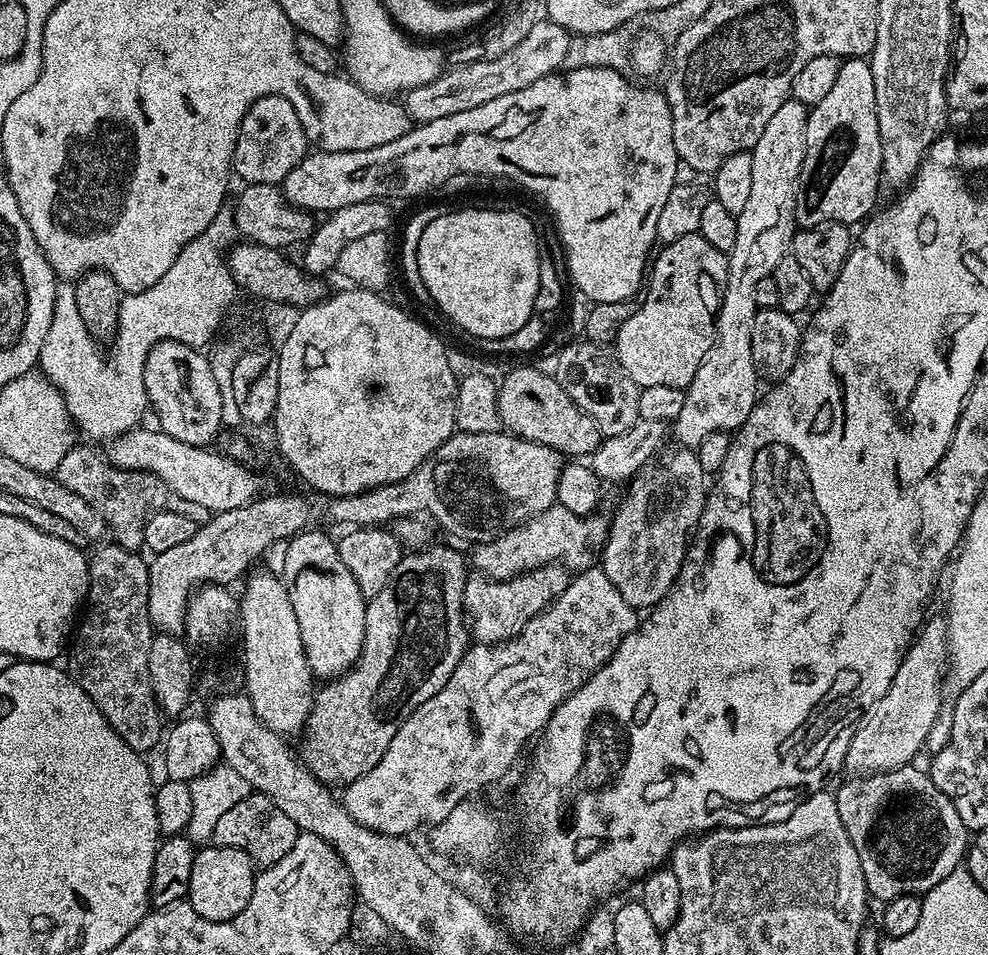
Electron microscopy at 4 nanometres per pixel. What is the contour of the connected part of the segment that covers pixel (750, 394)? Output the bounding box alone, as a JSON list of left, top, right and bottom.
[670,99,809,446]

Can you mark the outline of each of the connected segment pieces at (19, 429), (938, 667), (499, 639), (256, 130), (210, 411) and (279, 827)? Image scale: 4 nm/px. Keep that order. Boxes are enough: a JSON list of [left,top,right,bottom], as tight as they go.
[[6,370,74,473],[844,619,948,774],[464,562,570,644],[232,96,309,185],[144,340,224,448],[211,794,297,866]]

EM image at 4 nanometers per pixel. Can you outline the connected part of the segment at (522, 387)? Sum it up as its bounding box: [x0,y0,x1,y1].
[496,368,602,458]

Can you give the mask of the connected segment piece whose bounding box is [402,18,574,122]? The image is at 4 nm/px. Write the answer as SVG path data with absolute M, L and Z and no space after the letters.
M537 19L528 32L523 33L511 46L505 47L499 56L449 67L438 78L417 88L409 88L402 103L416 122L446 118L446 114L462 114L462 110L474 110L474 106L482 106L482 102L494 102L494 98L502 98L502 94L526 90L526 86L538 82L538 78L553 75L563 65L566 50L570 50L573 39L573 33L553 20Z

